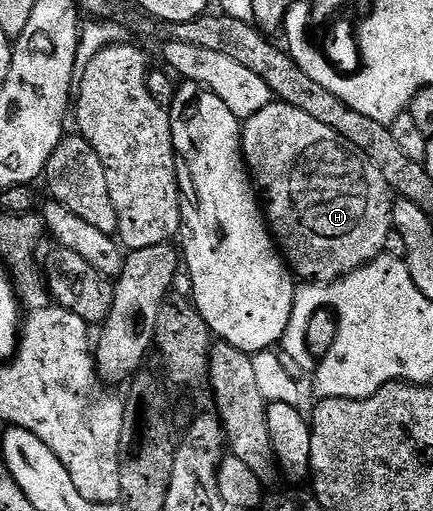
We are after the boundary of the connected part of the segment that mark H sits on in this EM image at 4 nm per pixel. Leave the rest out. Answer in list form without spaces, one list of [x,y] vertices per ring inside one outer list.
[[[271,100],[264,108],[260,108],[258,112],[242,122],[242,157],[247,170],[250,171],[250,177],[257,193],[260,195],[260,205],[266,215],[266,225],[269,226],[271,234],[274,235],[275,243],[286,265],[303,283],[325,284],[334,282],[336,279],[342,278],[343,275],[366,266],[373,258],[383,257],[388,232],[394,229],[392,191],[385,182],[384,176],[381,175],[380,168],[344,136],[340,136],[338,132],[328,128],[327,125],[320,124],[315,117],[308,116],[307,112],[302,112],[291,104]]]

